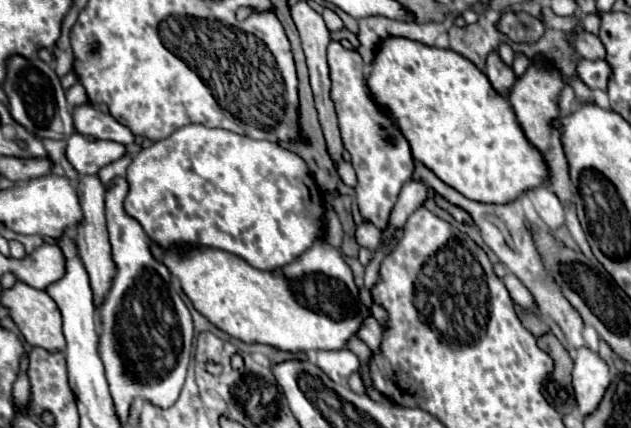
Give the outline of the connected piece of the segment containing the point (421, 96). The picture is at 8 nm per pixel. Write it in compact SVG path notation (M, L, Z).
M389 36L377 44L371 66L373 70L367 78L371 96L375 96L375 100L379 100L379 104L383 104L391 116L395 116L395 124L399 124L399 130L411 144L413 158L435 172L435 176L447 186L477 202L507 204L525 190L545 184L547 166L543 156L527 142L507 100L493 90L487 76L465 56L453 50L413 42L409 38Z

